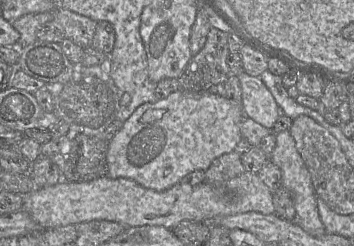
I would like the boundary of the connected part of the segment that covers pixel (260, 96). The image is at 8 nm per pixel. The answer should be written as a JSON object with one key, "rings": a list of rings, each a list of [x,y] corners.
{"rings":[[[246,72],[237,75],[241,85],[244,114],[260,125],[272,129],[279,116],[284,115],[273,95],[259,77]]]}

